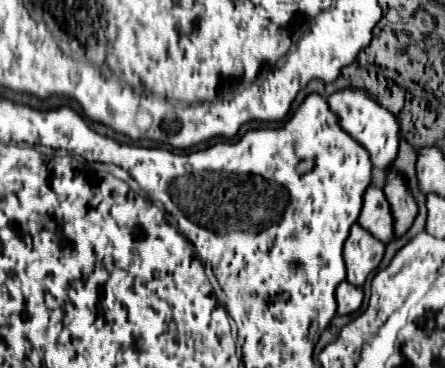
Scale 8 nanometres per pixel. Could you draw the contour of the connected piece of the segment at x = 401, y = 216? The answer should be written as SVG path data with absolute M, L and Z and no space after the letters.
M389 177L389 185L385 185L383 191L391 205L393 233L397 239L403 233L407 233L407 229L413 225L413 219L417 215L417 205L415 205L415 199L409 193L409 189L405 189L405 185L401 185L401 181L393 181L393 177Z

